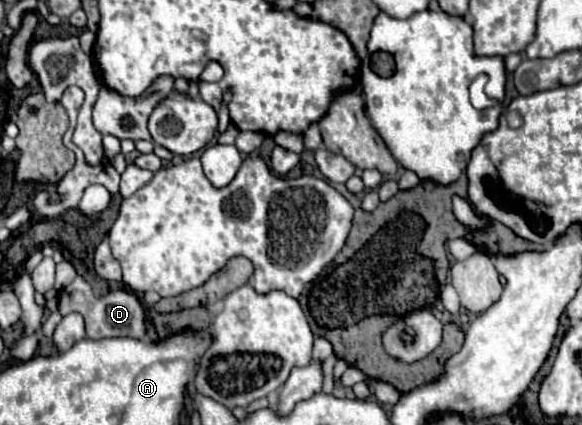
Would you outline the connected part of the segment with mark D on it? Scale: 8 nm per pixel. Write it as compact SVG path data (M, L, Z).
M76 277L64 291L60 291L60 313L66 315L70 311L78 311L84 315L86 321L86 335L88 339L104 339L104 337L116 337L116 335L132 335L134 339L142 339L146 335L144 327L144 309L134 293L128 293L124 289L110 291L104 297L92 295L90 285L82 277Z

